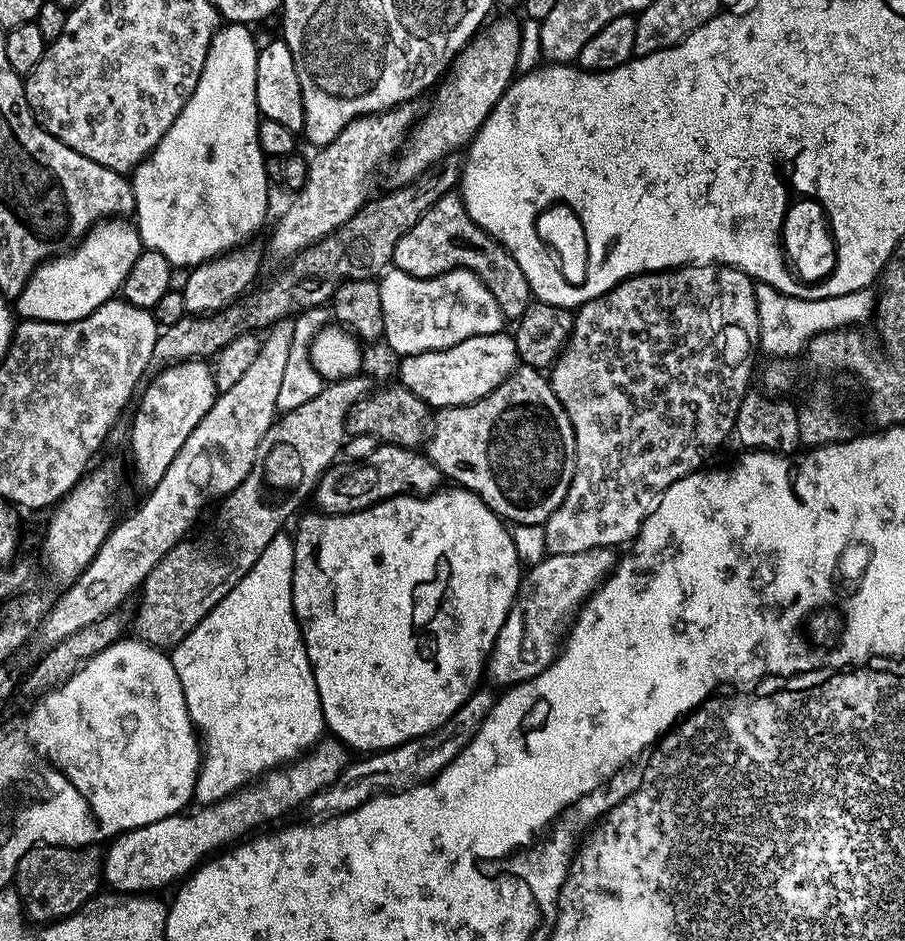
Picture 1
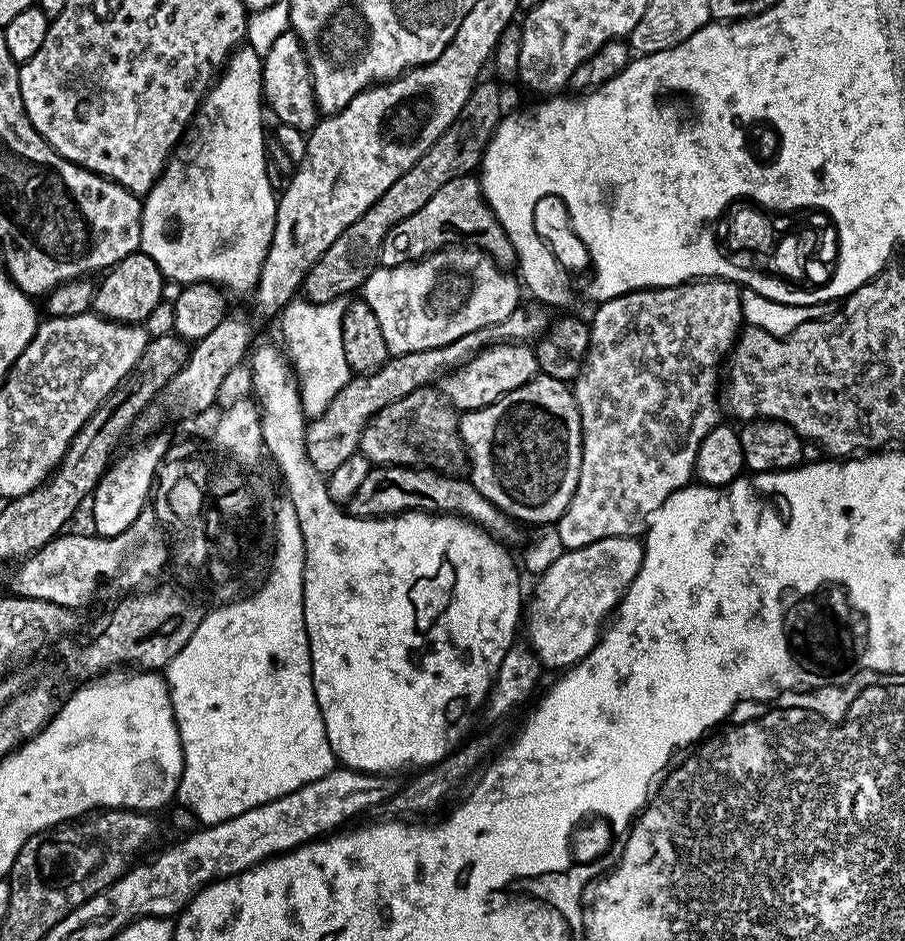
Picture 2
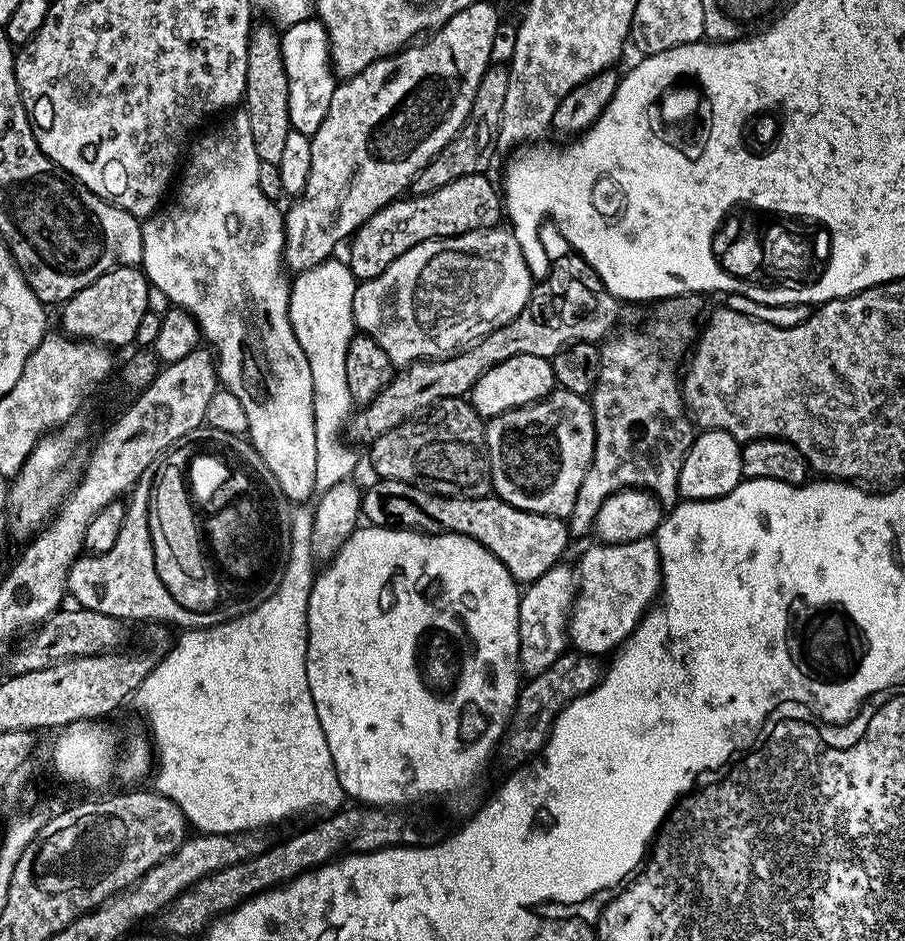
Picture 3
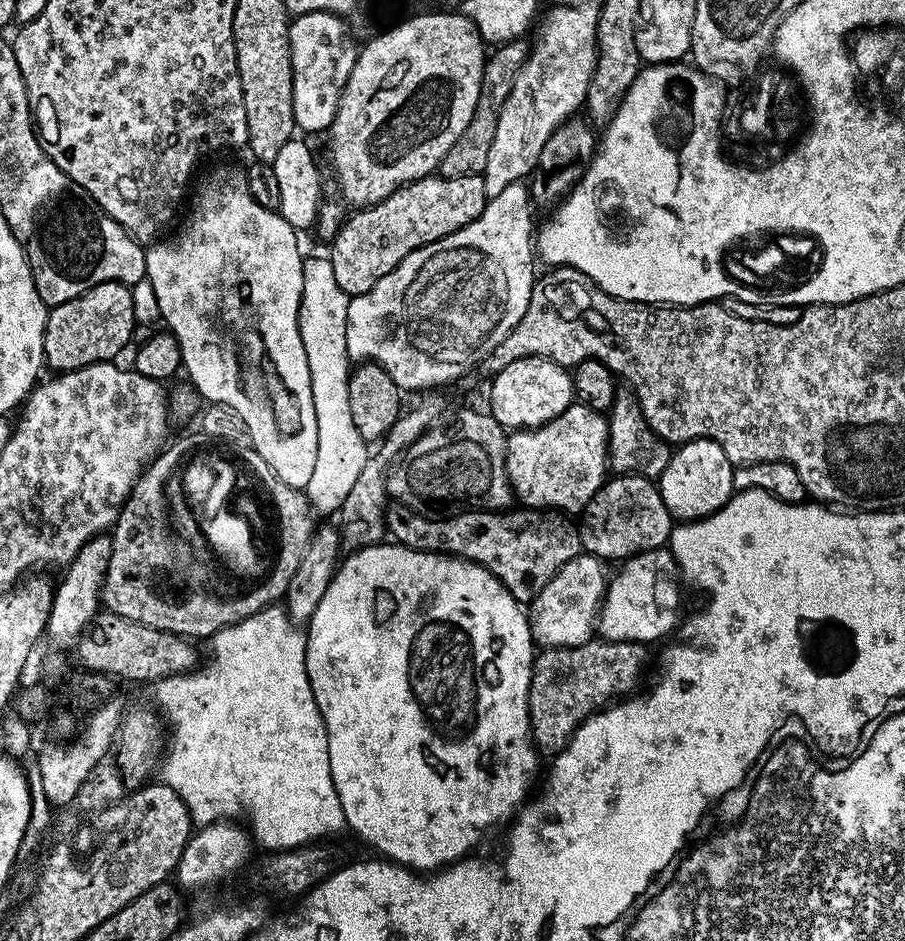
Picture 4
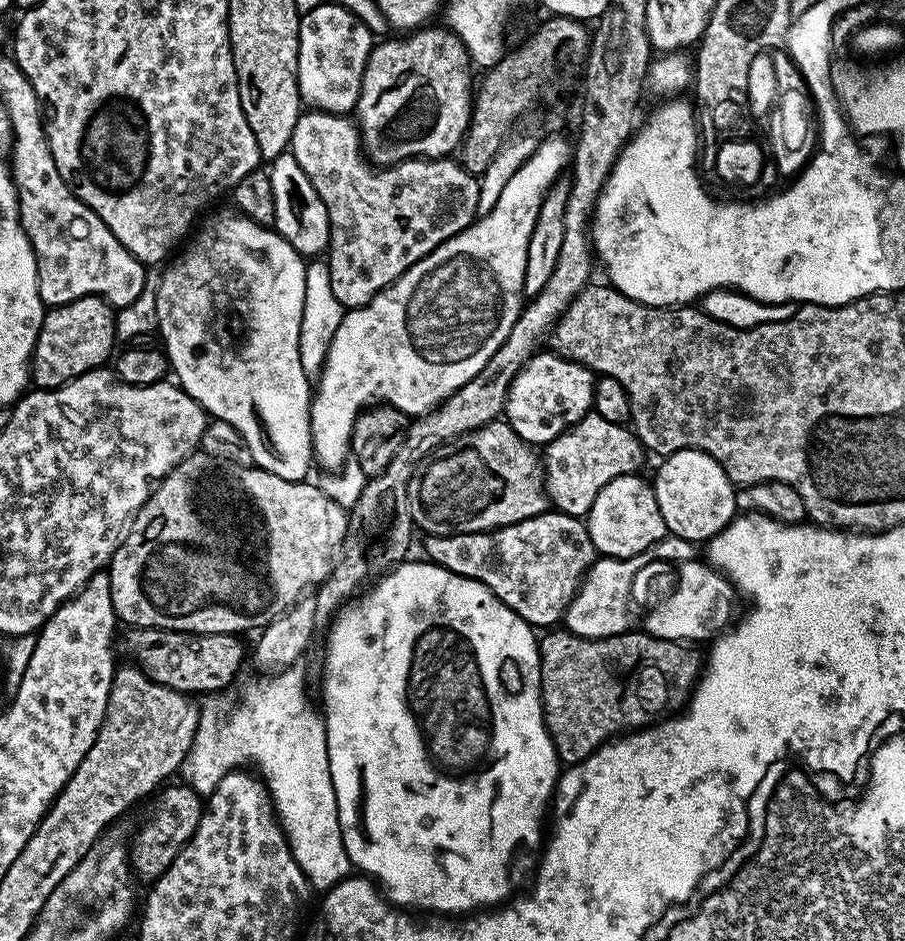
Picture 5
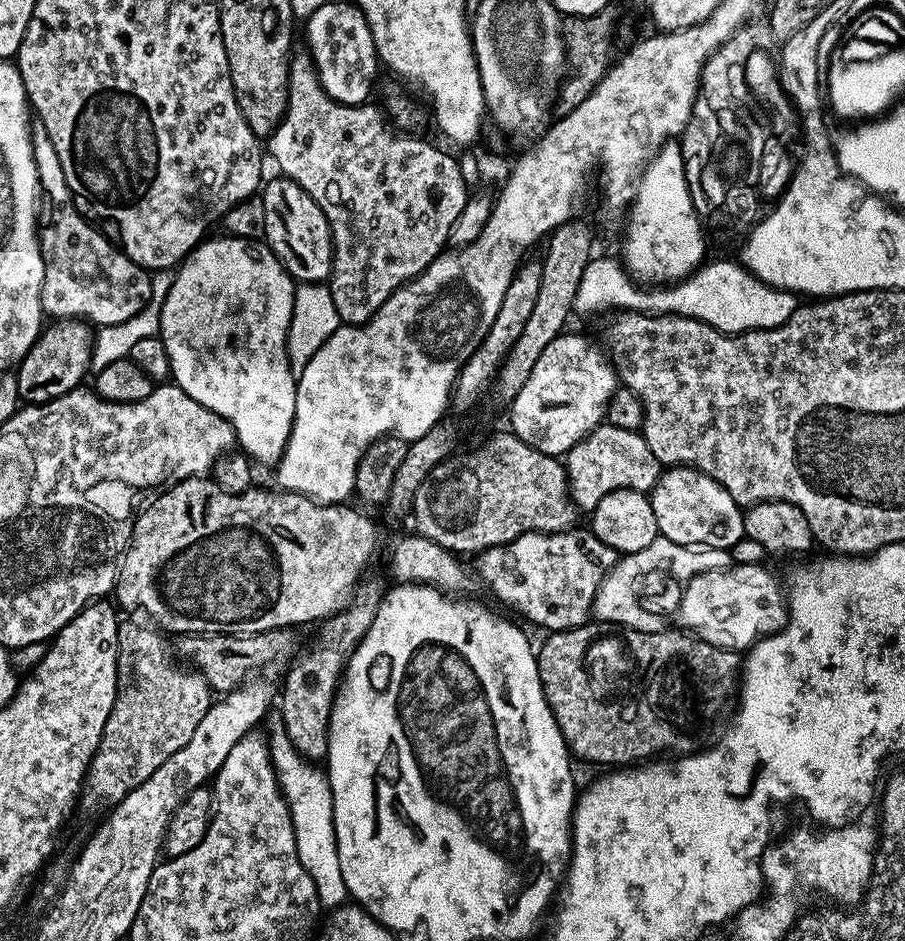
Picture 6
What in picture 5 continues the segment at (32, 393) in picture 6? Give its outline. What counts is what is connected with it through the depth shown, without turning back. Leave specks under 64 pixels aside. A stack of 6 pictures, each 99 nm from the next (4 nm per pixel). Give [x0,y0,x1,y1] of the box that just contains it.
[31,296,118,390]

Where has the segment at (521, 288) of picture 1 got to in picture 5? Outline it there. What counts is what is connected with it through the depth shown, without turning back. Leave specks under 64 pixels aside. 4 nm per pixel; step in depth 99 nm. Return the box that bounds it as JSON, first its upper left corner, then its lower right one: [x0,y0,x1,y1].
[290,111,480,310]

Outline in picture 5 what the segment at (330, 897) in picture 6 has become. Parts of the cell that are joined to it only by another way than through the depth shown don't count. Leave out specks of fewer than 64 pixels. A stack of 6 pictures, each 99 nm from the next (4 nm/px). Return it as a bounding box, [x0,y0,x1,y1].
[182,666,353,894]

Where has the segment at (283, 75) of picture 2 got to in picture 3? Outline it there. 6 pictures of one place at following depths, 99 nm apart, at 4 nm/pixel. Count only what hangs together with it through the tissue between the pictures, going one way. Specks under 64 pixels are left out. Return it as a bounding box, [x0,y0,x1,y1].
[280,18,338,137]

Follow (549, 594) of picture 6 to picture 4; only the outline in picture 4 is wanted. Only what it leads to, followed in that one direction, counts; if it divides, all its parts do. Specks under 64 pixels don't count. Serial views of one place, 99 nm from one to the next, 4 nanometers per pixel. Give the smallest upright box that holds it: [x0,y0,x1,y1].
[384,502,582,602]

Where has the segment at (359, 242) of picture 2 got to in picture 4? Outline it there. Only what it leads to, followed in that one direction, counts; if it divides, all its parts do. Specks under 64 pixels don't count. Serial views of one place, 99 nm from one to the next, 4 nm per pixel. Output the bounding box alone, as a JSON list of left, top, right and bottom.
[438,38,529,178]

